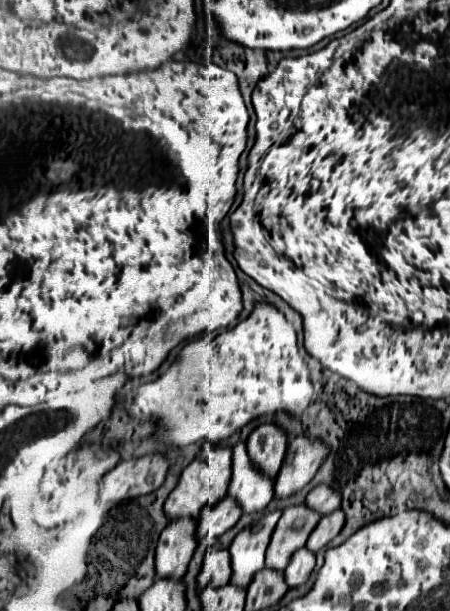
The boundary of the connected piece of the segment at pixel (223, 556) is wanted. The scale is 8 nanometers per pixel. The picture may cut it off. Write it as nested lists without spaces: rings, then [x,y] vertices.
[[[215,550],[205,556],[203,570],[199,574],[199,592],[203,592],[207,586],[221,588],[231,578],[231,558],[227,550]]]

